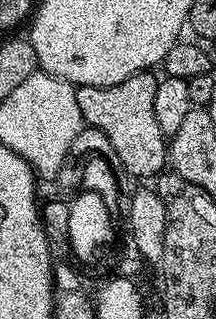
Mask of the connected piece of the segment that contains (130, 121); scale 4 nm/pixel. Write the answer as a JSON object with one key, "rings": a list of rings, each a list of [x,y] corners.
{"rings":[[[152,72],[139,73],[118,85],[82,85],[77,89],[77,102],[82,122],[90,129],[103,131],[115,147],[126,174],[156,178],[167,165],[167,135],[155,119],[155,91],[158,78]]]}

